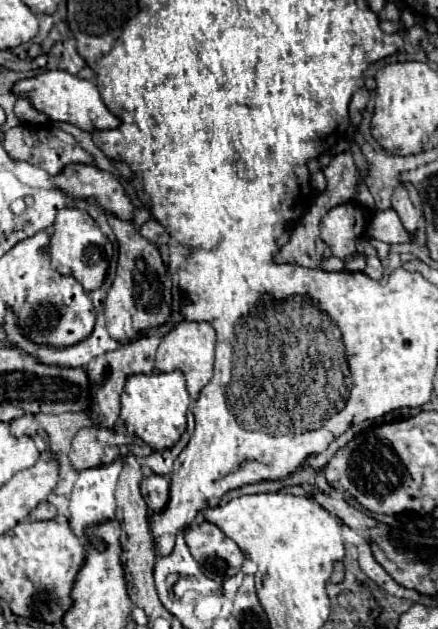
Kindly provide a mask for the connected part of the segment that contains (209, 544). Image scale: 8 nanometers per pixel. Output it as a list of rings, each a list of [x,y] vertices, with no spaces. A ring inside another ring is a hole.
[[[202,522],[200,526],[186,530],[186,544],[208,578],[224,582],[240,572],[244,554],[218,526]]]

